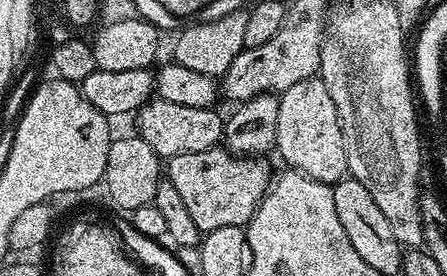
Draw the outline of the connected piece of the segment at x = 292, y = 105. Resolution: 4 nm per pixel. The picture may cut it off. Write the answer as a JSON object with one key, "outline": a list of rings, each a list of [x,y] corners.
{"outline":[[[314,75],[309,77],[306,81],[300,81],[291,86],[290,89],[286,89],[284,93],[280,94],[278,100],[278,129],[277,140],[275,144],[276,152],[281,152],[281,157],[286,161],[290,170],[307,175],[311,179],[321,181],[324,185],[334,186],[342,177],[347,173],[347,155],[343,151],[343,135],[341,134],[341,128],[339,127],[339,115],[335,111],[335,103],[331,103],[331,95],[327,95],[327,87],[321,82],[320,76]]]}

